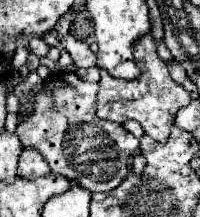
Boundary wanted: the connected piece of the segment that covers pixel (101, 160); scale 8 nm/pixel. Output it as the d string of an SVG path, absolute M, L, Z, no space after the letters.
M74 72L70 80L68 74L52 76L24 104L18 104L16 134L22 146L32 146L44 154L54 174L76 180L90 192L110 192L126 178L128 158L138 150L138 138L124 130L122 124L96 118L96 94L98 84L84 82Z

